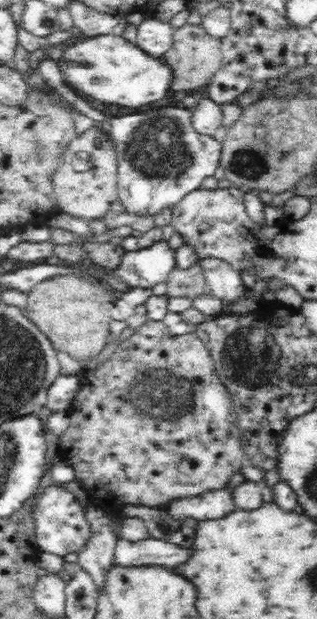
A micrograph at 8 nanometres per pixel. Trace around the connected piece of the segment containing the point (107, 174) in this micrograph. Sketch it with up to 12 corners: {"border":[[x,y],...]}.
{"border":[[93,126],[52,176],[57,211],[88,221],[118,201],[117,151]]}

